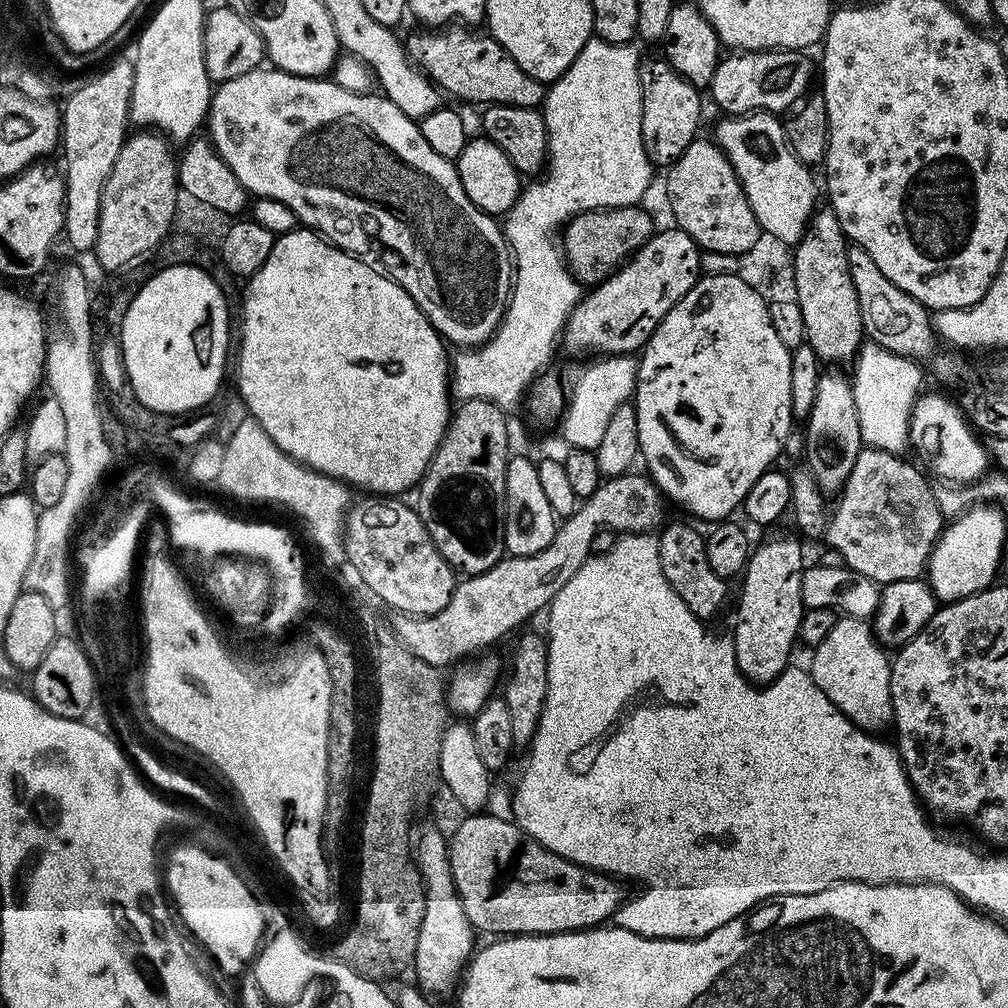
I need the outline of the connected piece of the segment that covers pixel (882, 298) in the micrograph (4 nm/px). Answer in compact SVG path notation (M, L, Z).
M855 246L849 247L848 265L850 266L850 282L854 282L854 291L858 294L858 310L862 310L862 326L865 337L871 343L882 346L907 360L925 362L936 352L938 337L933 317L929 309L924 307L906 290L894 286L882 270L874 263L874 258L866 254L866 250Z

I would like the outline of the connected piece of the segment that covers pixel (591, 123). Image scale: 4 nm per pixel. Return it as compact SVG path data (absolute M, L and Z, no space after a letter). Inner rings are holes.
M593 38L586 42L586 46L582 46L582 50L578 54L578 58L570 65L570 67L561 74L556 80L551 81L550 87L547 89L546 95L544 97L544 102L542 105L542 111L544 113L544 121L546 122L546 130L548 131L548 162L547 165L539 178L533 179L531 181L532 184L523 189L521 191L520 196L516 199L516 204L514 207L507 212L507 214L503 217L502 220L502 231L504 234L504 239L508 241L509 249L514 253L514 283L512 285L512 295L508 298L508 308L504 312L504 319L500 321L499 328L496 329L496 333L492 335L492 339L488 341L487 344L481 344L479 346L469 347L467 350L460 350L457 354L455 353L454 359L450 364L450 388L453 393L456 392L460 395L459 399L461 401L466 400L489 400L490 402L494 402L495 404L500 405L501 408L505 410L511 410L512 407L515 406L516 403L523 401L525 399L526 393L529 388L532 386L532 381L536 379L537 376L541 375L545 371L544 368L548 363L552 360L552 351L555 350L556 344L558 348L558 341L561 339L562 333L564 331L564 323L568 321L568 316L576 309L576 304L580 300L582 295L582 285L577 282L576 279L572 276L572 273L569 272L567 264L564 262L564 254L561 248L561 245L558 243L558 233L563 229L564 225L568 223L572 217L577 216L578 214L582 214L583 212L589 212L590 210L594 210L595 208L625 208L626 206L630 206L631 204L639 205L641 203L640 200L644 195L648 192L648 187L652 184L652 172L654 173L654 165L648 160L648 155L646 154L646 150L642 146L642 94L640 93L640 65L642 63L642 56L639 56L636 53L637 45L635 43L631 44L611 44L610 42L606 42L605 40L599 38Z

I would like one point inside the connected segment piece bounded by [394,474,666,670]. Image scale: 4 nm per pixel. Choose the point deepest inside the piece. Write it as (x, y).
(483, 608)

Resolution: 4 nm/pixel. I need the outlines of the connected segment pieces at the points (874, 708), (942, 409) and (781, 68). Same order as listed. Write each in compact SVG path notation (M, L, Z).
M837 619L834 630L811 653L812 680L859 728L873 734L893 723L892 699L890 698L890 656L882 647L867 619Z
M936 392L930 393L929 396L921 395L912 408L912 421L908 423L908 439L911 451L916 451L924 459L923 467L932 476L941 476L944 482L967 486L971 480L971 484L979 481L989 471L990 453L985 441L974 431L955 399L947 400Z
M800 50L733 51L725 55L714 70L714 78L706 89L707 95L712 95L713 102L729 117L749 116L752 112L787 113L809 91L814 66L805 56Z

